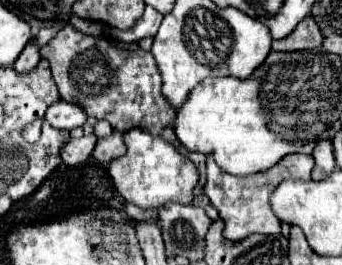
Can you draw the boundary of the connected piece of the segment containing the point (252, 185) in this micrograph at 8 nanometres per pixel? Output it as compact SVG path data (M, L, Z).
M287 154L287 158L281 158L271 170L239 178L233 174L223 172L211 156L207 156L207 184L203 192L211 200L211 204L217 208L219 216L225 222L223 236L237 242L247 238L249 234L281 234L281 222L275 218L271 210L271 194L273 190L287 178L299 178L299 180L309 180L313 170L313 158L307 154Z

